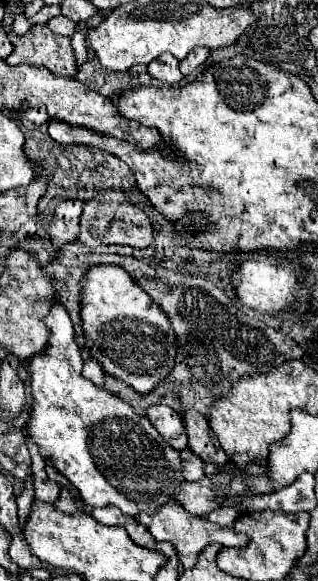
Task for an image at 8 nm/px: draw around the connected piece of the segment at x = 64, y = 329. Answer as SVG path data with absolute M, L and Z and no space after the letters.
M59 300L53 302L45 324L49 328L47 346L43 352L29 358L33 404L29 410L29 420L25 424L25 434L39 446L43 460L49 458L53 468L79 490L79 496L87 506L103 508L111 504L127 516L159 510L159 506L173 500L175 492L185 482L181 474L179 450L167 446L167 442L159 438L157 430L147 424L147 418L137 416L121 398L115 398L115 394L107 392L105 388L95 388L93 382L81 376L83 360L79 346L75 344L73 324Z

